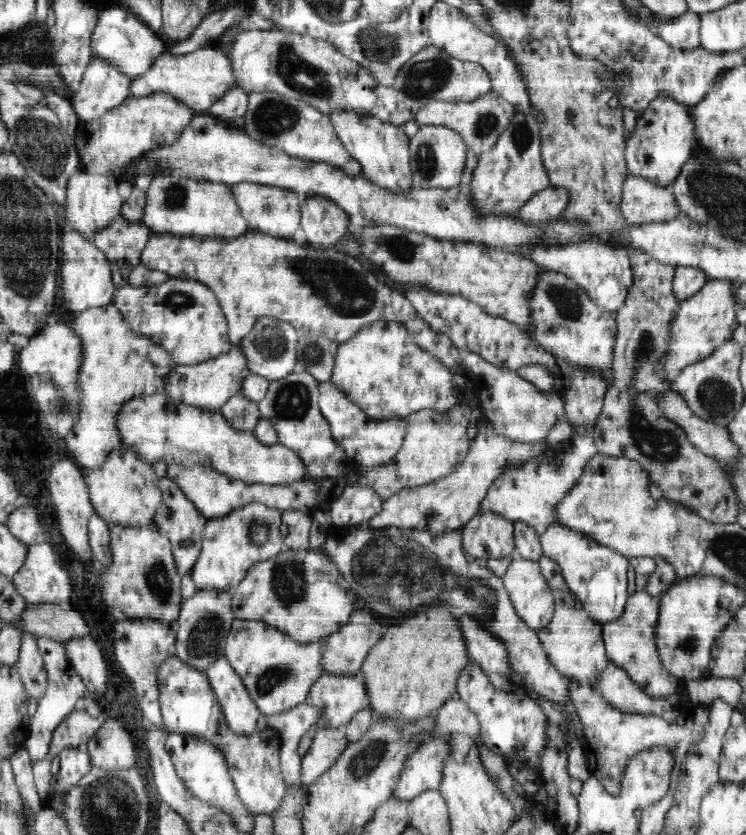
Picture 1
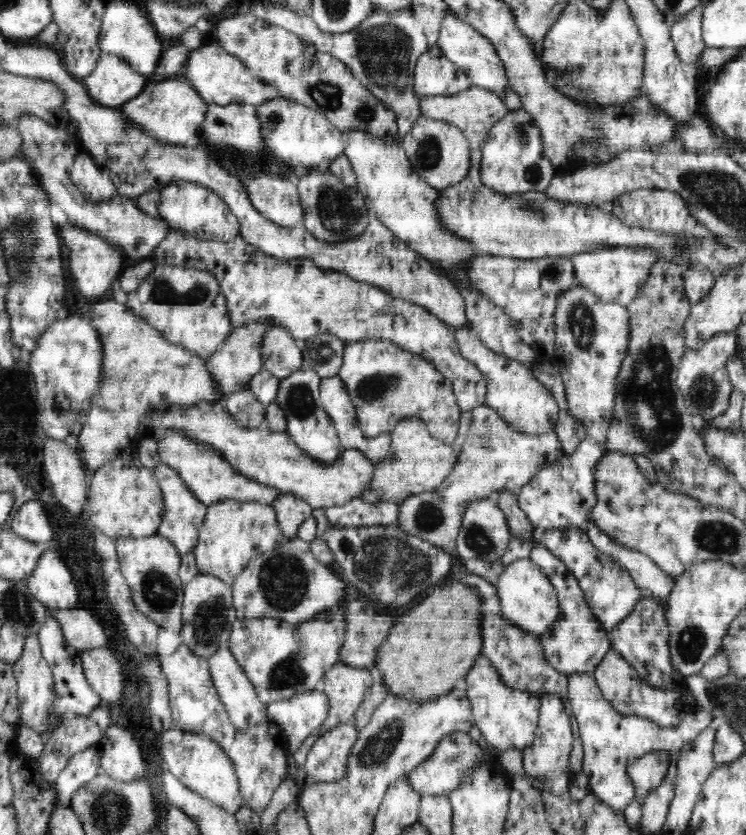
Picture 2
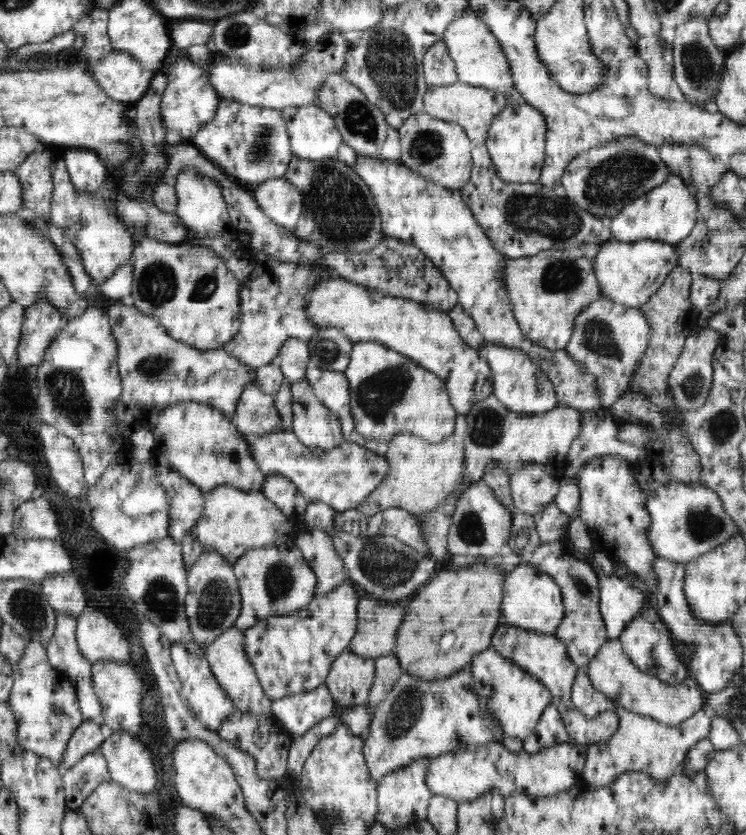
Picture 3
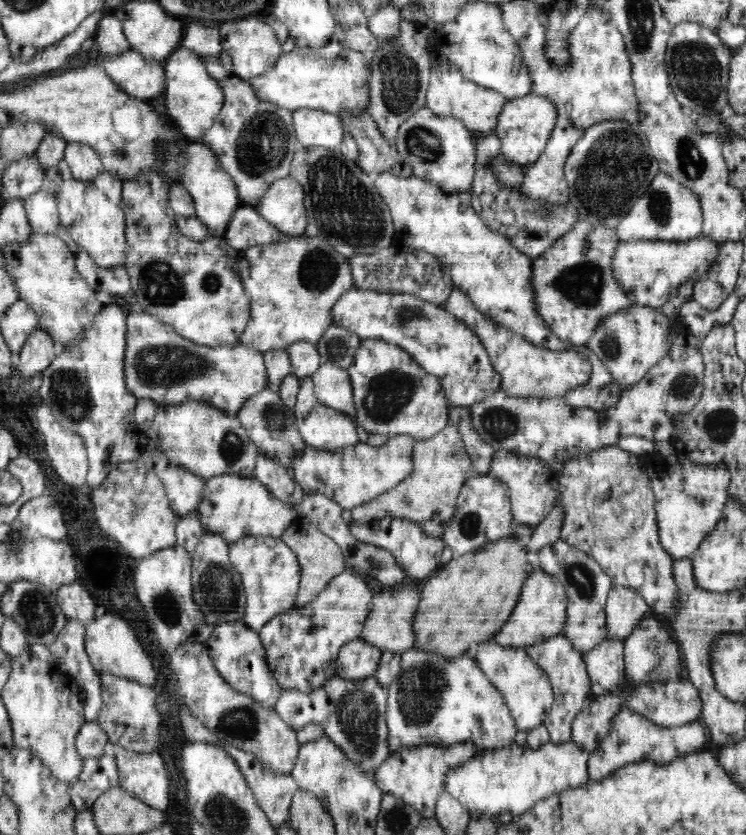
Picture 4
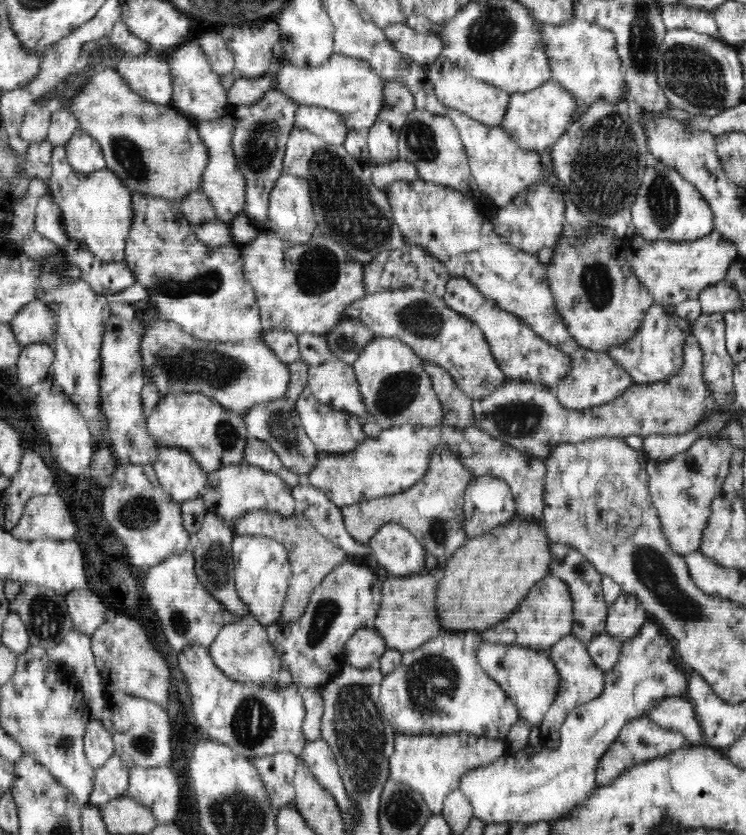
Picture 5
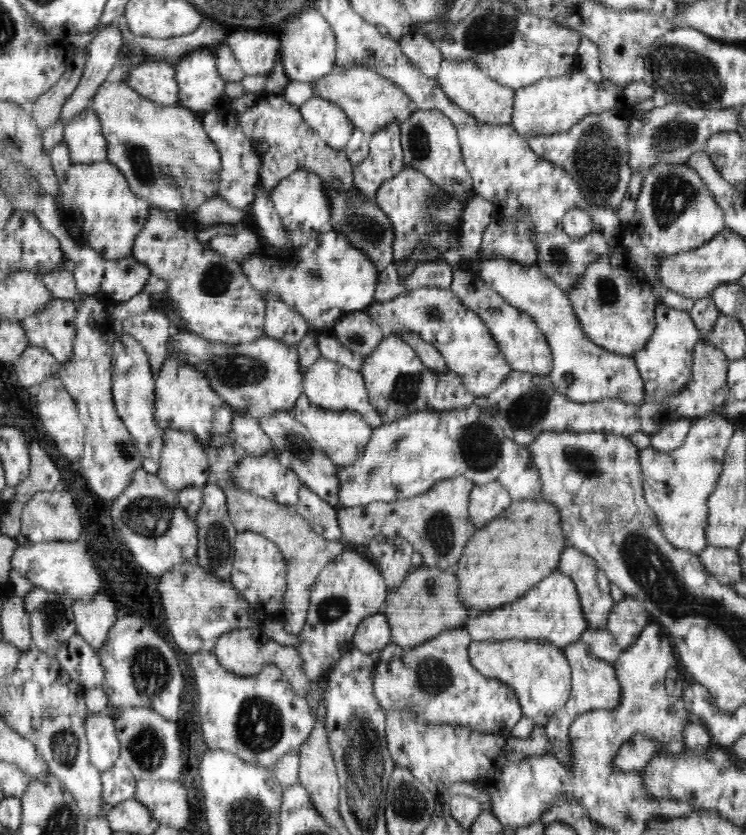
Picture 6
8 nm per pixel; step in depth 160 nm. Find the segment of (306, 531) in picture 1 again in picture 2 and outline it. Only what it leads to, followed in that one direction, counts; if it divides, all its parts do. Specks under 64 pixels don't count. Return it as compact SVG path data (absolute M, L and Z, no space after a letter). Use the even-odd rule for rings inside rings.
M279 492L272 502L278 520L279 528L284 533L285 540L295 539L298 527L306 519L312 517L313 508L304 499L292 494Z

